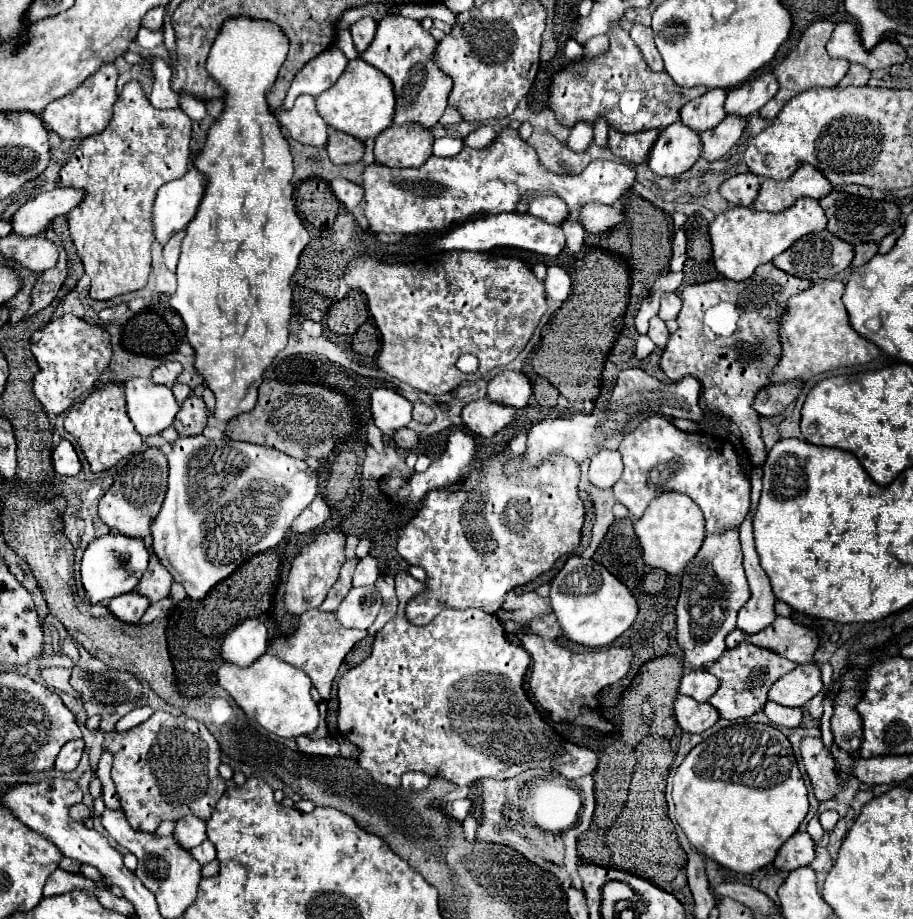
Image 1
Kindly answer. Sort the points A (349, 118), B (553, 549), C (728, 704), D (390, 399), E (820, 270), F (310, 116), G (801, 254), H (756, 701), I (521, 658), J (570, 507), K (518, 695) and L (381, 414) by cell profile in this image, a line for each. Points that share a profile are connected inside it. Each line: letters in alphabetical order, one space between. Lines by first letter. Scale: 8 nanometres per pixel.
A
B J
C H
D L
E G
F
I K

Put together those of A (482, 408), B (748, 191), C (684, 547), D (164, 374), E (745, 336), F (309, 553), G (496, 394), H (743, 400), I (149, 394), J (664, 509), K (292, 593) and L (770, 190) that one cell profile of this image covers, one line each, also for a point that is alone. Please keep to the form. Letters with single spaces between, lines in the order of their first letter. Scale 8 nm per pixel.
A
B
C J
D
E H
F K
G
I
L

